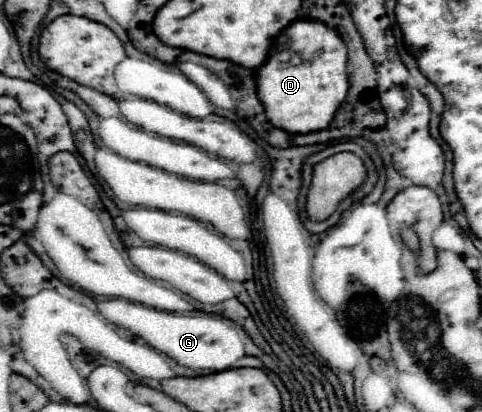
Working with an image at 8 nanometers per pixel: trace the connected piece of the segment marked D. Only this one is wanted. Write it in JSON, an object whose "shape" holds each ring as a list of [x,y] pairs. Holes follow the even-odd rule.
{"shape":[[[297,19],[279,35],[285,35],[283,49],[279,51],[279,37],[277,37],[271,47],[269,59],[257,69],[257,95],[265,107],[265,115],[271,121],[271,125],[287,133],[321,131],[331,123],[337,107],[343,103],[349,89],[347,45],[337,35],[335,29],[319,21]],[[297,37],[305,41],[295,43]],[[297,49],[311,53],[313,59],[309,55],[305,57],[297,55],[295,53]]]}

